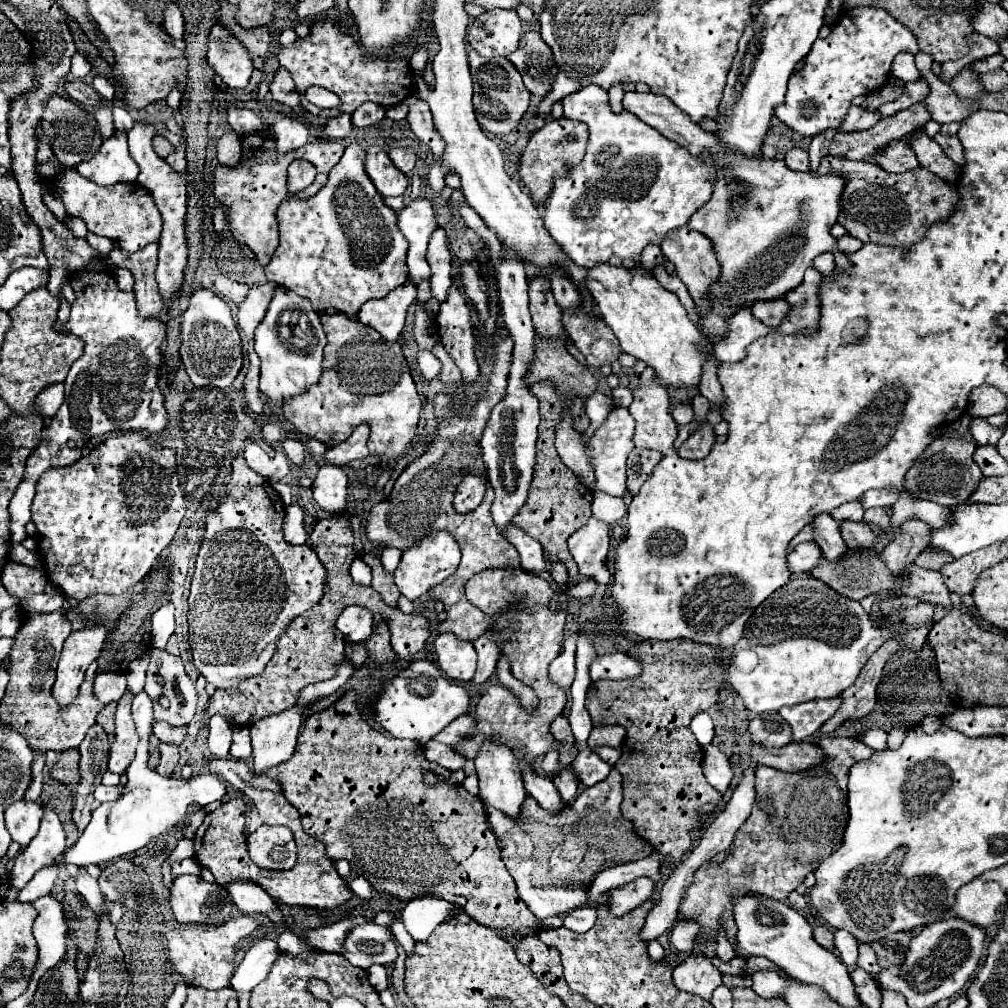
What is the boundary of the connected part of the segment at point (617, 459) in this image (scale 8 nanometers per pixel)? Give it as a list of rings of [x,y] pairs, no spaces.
[[[614,407],[610,411],[610,415],[606,417],[606,421],[596,429],[596,433],[592,435],[592,439],[587,444],[590,463],[592,463],[594,475],[596,475],[594,487],[598,491],[604,491],[614,497],[624,497],[624,493],[626,493],[626,455],[634,447],[632,437],[634,437],[634,419],[630,417],[630,413],[624,407]]]

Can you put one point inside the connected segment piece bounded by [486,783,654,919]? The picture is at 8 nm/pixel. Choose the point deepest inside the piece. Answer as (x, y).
(553, 858)

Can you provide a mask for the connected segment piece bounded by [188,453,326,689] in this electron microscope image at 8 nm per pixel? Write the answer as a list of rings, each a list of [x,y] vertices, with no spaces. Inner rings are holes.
[[[244,453],[230,463],[230,469],[232,471],[224,483],[226,495],[222,499],[218,497],[218,501],[208,501],[216,497],[212,493],[208,493],[210,497],[204,495],[206,533],[198,551],[198,597],[192,597],[192,607],[188,611],[194,663],[206,681],[220,689],[234,687],[248,677],[260,675],[274,655],[276,639],[280,639],[294,617],[306,613],[322,599],[326,587],[326,569],[316,557],[314,549],[308,545],[294,547],[284,541],[280,525],[286,511],[270,481],[248,467]]]

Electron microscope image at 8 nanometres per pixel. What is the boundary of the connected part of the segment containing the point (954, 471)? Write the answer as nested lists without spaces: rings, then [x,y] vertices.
[[[966,413],[960,419],[956,419],[950,429],[954,431],[948,437],[936,437],[930,447],[912,463],[912,467],[906,473],[906,491],[912,493],[916,499],[928,499],[938,505],[954,507],[958,503],[964,503],[970,493],[976,489],[978,481],[982,479],[982,471],[978,471],[978,465],[974,463],[972,455],[976,449],[976,441],[970,435],[970,421],[972,417]]]

